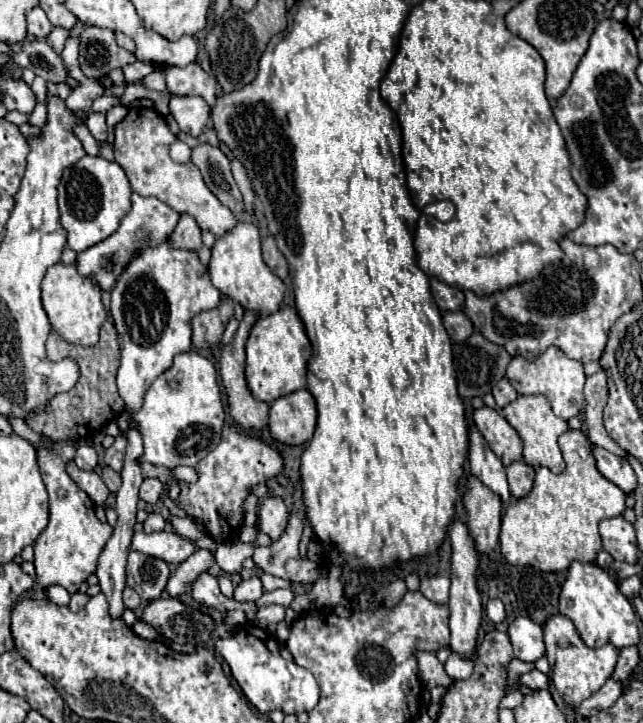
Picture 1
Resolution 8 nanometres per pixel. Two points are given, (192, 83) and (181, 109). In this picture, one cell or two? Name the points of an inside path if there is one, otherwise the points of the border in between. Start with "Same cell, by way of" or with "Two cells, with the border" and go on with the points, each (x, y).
Two cells, with the border (171, 96), (200, 96), (203, 97), (203, 100), (206, 100), (206, 103), (210, 106), (211, 109)

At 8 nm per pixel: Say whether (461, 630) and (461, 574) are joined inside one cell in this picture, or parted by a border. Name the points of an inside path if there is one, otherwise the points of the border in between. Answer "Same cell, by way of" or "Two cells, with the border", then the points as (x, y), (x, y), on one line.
Same cell, by way of (460, 629)

